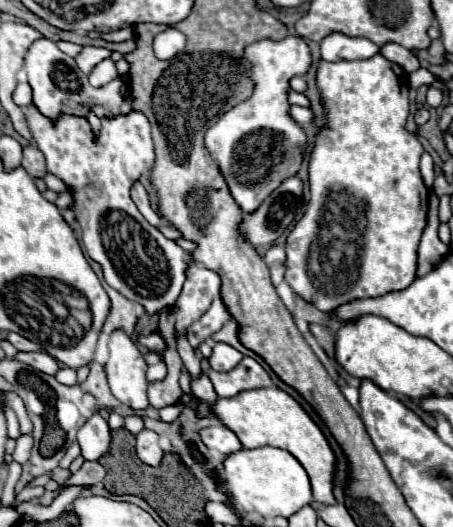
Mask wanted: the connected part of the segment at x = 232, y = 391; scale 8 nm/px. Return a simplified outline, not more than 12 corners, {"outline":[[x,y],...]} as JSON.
{"outline":[[244,357],[226,373],[208,371],[218,397],[272,387],[272,371]]}

